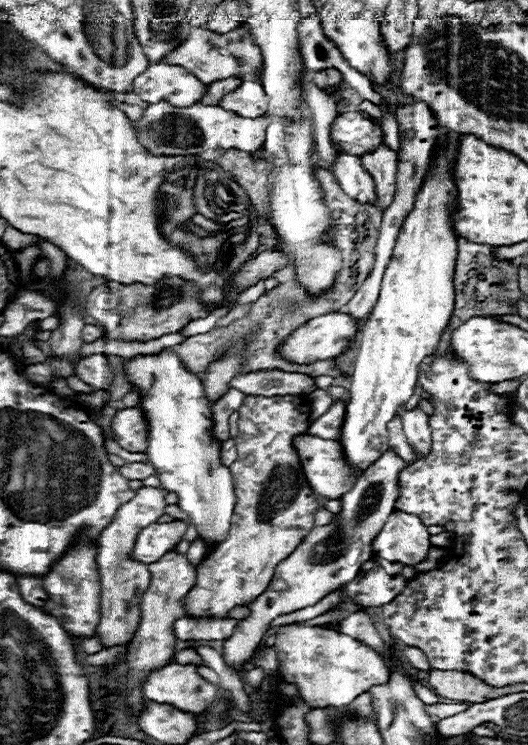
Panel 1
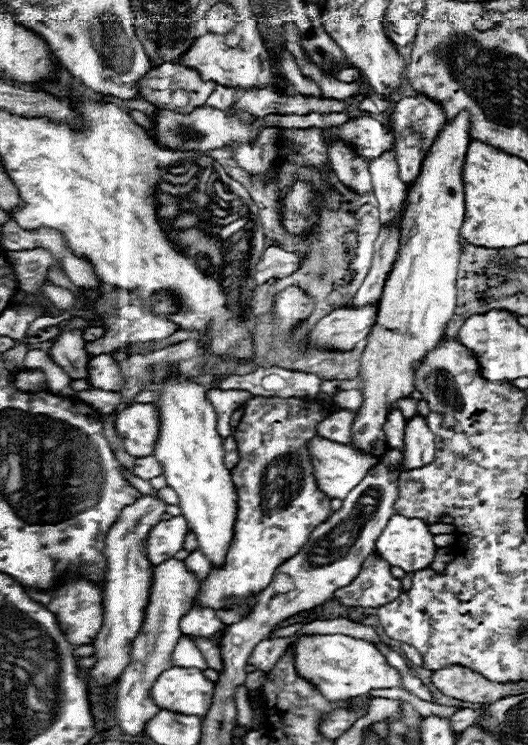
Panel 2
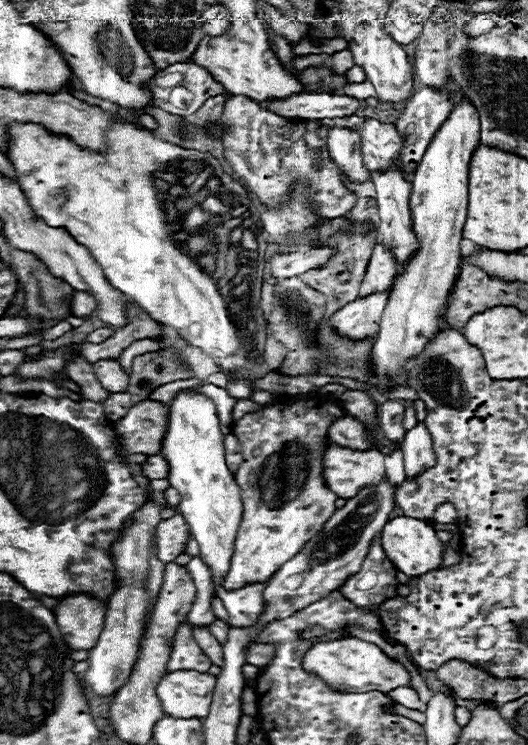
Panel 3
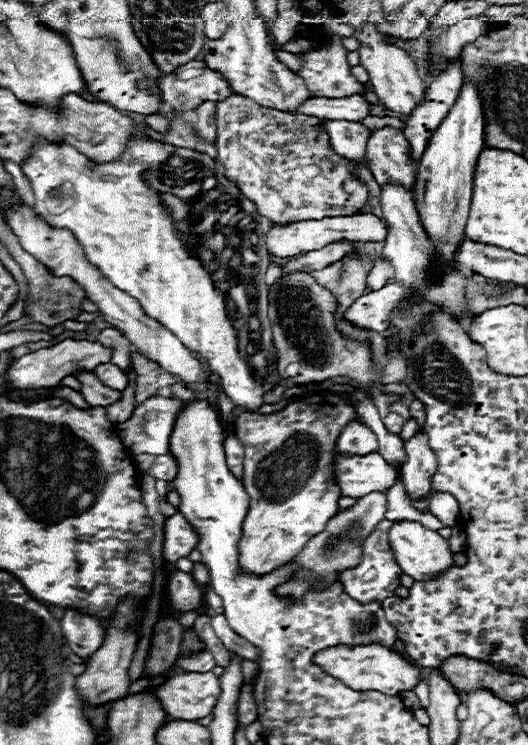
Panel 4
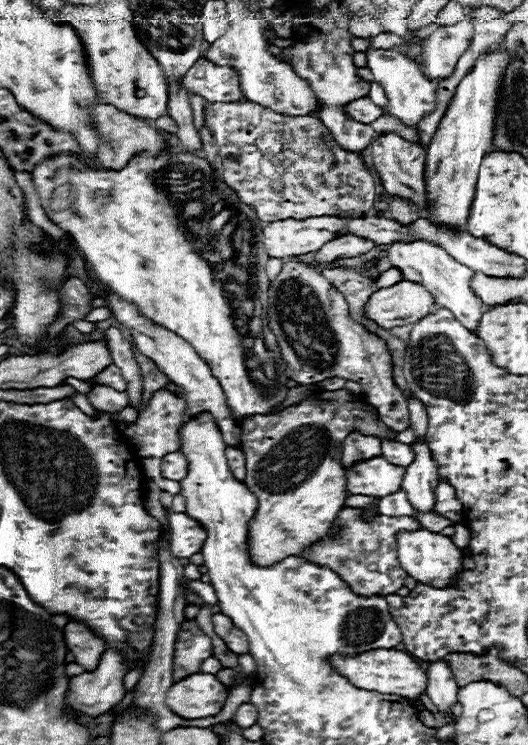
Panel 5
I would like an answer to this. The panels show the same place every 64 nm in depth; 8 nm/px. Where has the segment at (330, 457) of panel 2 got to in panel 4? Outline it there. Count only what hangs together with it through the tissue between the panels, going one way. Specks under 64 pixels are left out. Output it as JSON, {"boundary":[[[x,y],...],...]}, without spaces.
{"boundary":[[[378,452],[368,456],[336,458],[336,476],[344,496],[360,498],[370,492],[386,492],[398,480],[398,470],[388,464]]]}

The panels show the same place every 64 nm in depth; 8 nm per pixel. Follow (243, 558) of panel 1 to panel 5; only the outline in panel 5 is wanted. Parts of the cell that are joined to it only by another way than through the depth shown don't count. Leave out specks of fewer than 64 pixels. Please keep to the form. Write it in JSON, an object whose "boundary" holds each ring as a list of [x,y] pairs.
{"boundary":[[[346,388],[314,393],[280,414],[244,420],[240,428],[248,468],[244,484],[260,504],[250,522],[248,540],[252,560],[258,566],[300,554],[304,544],[312,544],[328,532],[336,512],[344,508],[344,500],[348,498],[342,446],[350,432],[358,430],[380,440],[396,436],[396,432],[378,418],[374,406]]]}

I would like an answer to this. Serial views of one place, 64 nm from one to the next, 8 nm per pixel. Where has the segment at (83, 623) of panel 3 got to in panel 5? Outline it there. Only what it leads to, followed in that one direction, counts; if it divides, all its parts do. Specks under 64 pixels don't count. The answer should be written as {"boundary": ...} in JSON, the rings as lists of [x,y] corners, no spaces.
{"boundary":[[[68,622],[68,626],[64,628],[64,640],[74,656],[74,662],[80,664],[84,672],[92,672],[98,668],[106,644],[100,638],[92,636],[90,628],[84,628],[84,624]]]}

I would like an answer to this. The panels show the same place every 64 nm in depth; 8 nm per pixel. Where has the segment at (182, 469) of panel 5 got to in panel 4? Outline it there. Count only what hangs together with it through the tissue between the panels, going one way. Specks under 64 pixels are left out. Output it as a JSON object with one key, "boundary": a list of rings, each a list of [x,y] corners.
{"boundary":[[[172,454],[156,456],[156,462],[154,462],[150,474],[152,474],[156,480],[172,482],[172,480],[178,476],[178,460],[176,460]]]}

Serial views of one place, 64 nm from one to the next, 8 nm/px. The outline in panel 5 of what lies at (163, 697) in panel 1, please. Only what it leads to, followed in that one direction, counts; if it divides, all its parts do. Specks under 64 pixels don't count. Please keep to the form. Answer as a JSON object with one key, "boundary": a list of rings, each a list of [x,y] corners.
{"boundary":[[[192,674],[168,690],[166,704],[182,718],[216,716],[226,702],[228,688],[214,674]]]}

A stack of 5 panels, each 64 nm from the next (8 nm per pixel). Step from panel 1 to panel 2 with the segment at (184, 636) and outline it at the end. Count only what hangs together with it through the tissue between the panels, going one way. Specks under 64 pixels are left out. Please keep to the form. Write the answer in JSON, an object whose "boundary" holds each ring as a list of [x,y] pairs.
{"boundary":[[[194,606],[194,608],[184,616],[184,620],[180,620],[180,630],[182,630],[182,634],[186,634],[186,636],[190,636],[190,638],[196,638],[196,636],[210,636],[210,634],[214,634],[216,630],[226,632],[228,626],[224,626],[224,624],[214,616],[214,610],[212,610],[212,608]]]}

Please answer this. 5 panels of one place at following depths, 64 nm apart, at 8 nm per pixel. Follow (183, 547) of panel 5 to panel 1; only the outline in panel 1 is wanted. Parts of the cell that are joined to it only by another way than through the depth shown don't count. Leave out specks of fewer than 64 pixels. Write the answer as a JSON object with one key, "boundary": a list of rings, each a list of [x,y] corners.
{"boundary":[[[182,520],[146,526],[136,538],[136,548],[132,552],[132,558],[140,560],[142,564],[158,562],[166,552],[176,548],[176,544],[182,540],[186,530],[188,524]]]}

